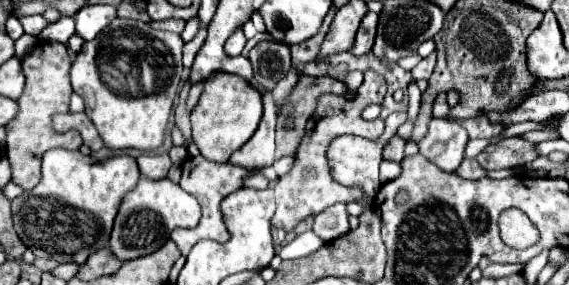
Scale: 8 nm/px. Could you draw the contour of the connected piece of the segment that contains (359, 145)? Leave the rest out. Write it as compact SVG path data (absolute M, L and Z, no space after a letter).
M392 113L386 117L386 129L384 133L380 135L380 139L376 141L370 141L367 139L360 139L358 136L342 135L342 137L336 137L328 149L328 161L330 161L330 167L332 167L332 175L338 183L342 185L348 185L348 187L358 187L362 189L366 195L374 197L378 193L378 189L382 187L380 179L378 179L378 165L382 161L382 149L384 145L396 135L398 127L406 121L406 113Z

